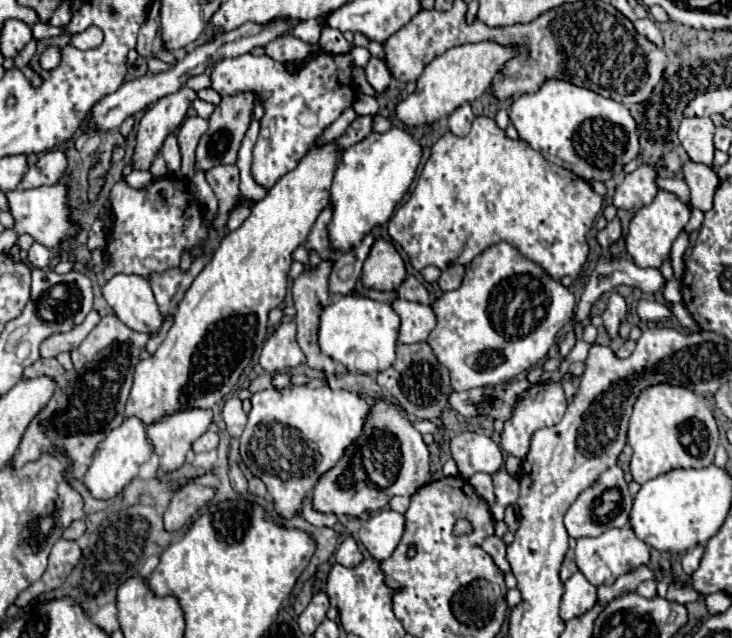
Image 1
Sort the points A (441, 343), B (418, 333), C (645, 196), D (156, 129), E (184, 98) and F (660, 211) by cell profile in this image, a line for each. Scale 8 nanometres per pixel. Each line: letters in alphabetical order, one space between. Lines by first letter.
A
B
C
D E
F

